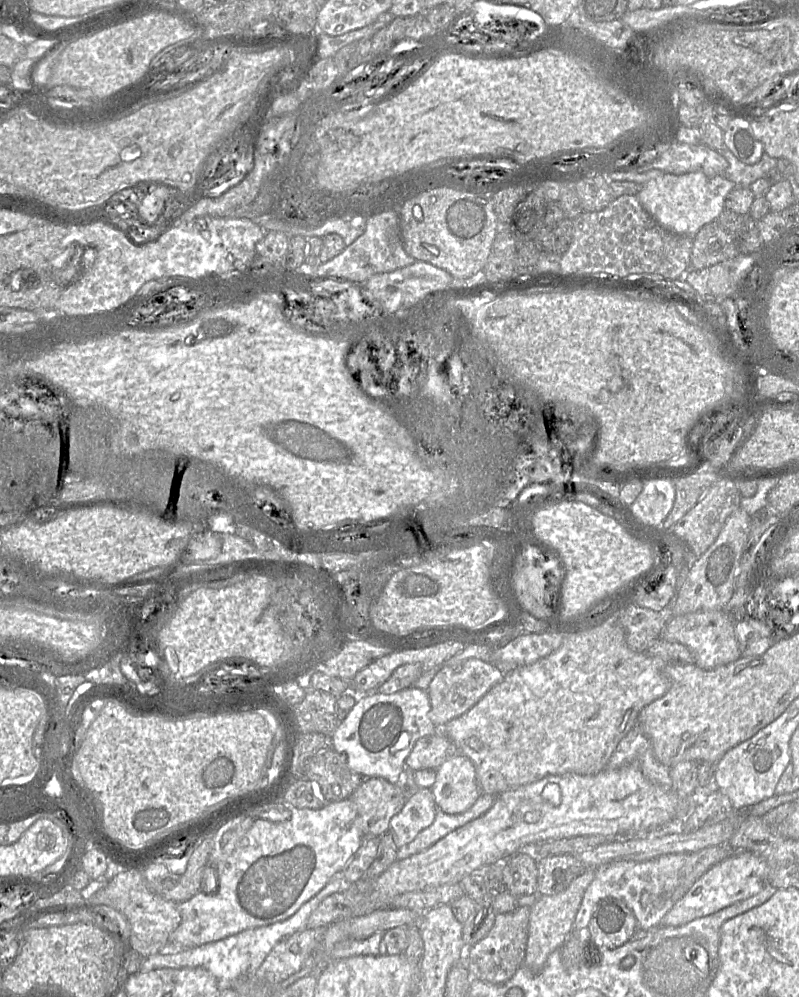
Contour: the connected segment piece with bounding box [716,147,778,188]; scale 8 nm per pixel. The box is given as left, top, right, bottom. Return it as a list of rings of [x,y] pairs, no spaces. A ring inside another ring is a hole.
[[[726,147],[718,151],[728,162],[723,177],[734,182],[736,188],[748,188],[757,179],[764,178],[766,173],[777,167],[778,159],[770,157],[764,152],[759,162],[748,165],[736,158]]]

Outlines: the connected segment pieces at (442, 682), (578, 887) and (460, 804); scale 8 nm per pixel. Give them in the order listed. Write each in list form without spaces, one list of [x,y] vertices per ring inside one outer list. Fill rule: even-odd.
[[[468,659],[460,665],[442,665],[431,680],[427,693],[431,708],[429,718],[437,728],[472,708],[505,674],[496,666],[480,659]]]
[[[588,869],[575,879],[567,889],[553,896],[540,896],[530,908],[528,942],[523,966],[538,973],[549,955],[559,950],[573,930],[575,918],[584,894],[595,877],[595,869]]]
[[[458,752],[452,753],[437,768],[431,790],[437,808],[448,814],[468,810],[483,794],[474,764]]]

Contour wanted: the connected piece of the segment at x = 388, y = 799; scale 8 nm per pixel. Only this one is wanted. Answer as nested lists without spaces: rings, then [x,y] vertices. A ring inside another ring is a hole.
[[[381,777],[363,778],[349,797],[358,814],[358,828],[364,835],[382,836],[389,830],[391,818],[406,803],[401,789]]]

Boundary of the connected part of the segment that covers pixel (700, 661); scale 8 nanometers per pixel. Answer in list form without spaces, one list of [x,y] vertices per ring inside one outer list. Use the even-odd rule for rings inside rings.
[[[699,610],[673,616],[664,626],[661,638],[686,646],[694,656],[694,664],[704,670],[732,663],[741,657],[734,622],[725,610]]]

